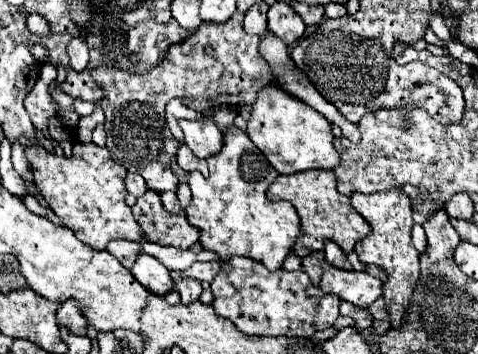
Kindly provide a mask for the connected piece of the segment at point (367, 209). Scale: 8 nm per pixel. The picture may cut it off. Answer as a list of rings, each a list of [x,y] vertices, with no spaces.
[[[393,187],[389,191],[381,191],[381,193],[373,193],[373,195],[365,195],[365,193],[351,193],[351,207],[365,217],[365,221],[371,225],[371,235],[367,235],[365,239],[361,239],[355,245],[355,253],[359,255],[359,259],[363,263],[375,263],[381,265],[389,279],[385,283],[385,305],[387,305],[387,313],[391,317],[391,327],[401,327],[403,323],[403,315],[409,307],[411,295],[415,291],[415,285],[421,277],[421,267],[419,267],[419,251],[413,247],[411,243],[411,227],[413,227],[413,207],[411,207],[411,199],[399,189]]]

